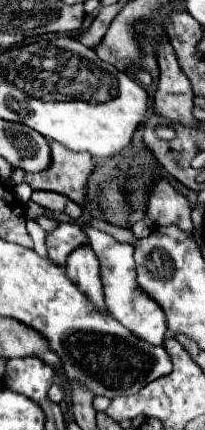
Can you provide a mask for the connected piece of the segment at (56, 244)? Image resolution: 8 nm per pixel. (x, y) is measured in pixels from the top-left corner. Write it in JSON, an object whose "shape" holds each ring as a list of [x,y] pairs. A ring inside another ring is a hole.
{"shape":[[[57,224],[55,230],[47,232],[47,250],[49,258],[55,260],[57,266],[65,264],[65,258],[75,250],[79,244],[87,244],[87,236],[73,224]]]}

